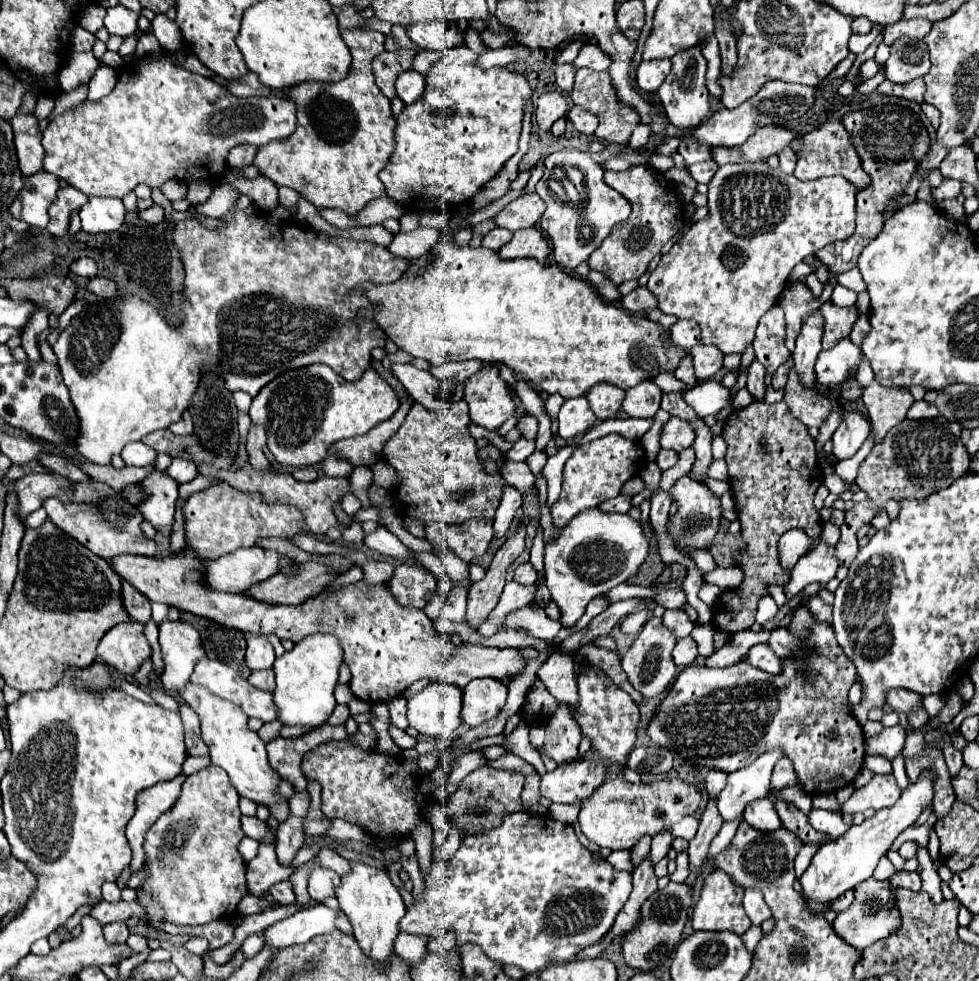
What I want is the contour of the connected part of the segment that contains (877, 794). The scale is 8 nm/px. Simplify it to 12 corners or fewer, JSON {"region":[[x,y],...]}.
{"region":[[873,775],[843,805],[845,815],[897,803],[893,775]]}

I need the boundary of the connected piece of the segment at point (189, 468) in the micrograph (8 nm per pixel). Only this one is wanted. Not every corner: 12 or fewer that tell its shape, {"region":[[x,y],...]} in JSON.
{"region":[[175,457],[165,471],[177,483],[197,477],[197,467],[189,459]]}

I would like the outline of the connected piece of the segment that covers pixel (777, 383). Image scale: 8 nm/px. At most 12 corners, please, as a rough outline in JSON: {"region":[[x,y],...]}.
{"region":[[793,361],[773,373],[773,389],[783,389]]}

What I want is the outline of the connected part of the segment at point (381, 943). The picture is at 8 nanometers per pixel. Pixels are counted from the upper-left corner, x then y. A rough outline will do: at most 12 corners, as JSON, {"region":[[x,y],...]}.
{"region":[[349,861],[335,889],[363,953],[385,963],[405,903],[389,873]]}

